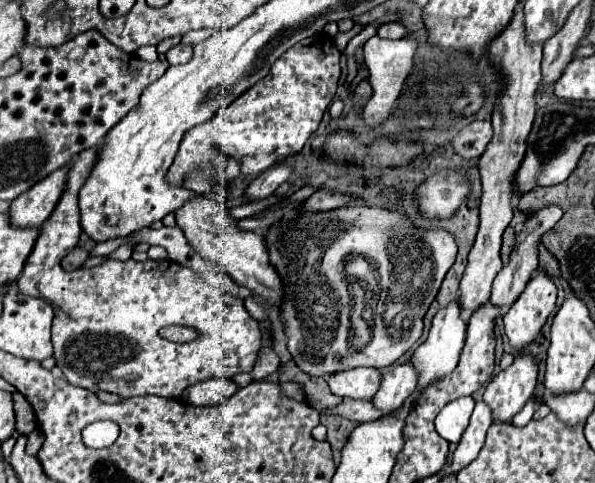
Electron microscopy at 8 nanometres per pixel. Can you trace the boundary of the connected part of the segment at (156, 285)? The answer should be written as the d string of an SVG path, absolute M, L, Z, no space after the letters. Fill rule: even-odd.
M98 147L82 151L72 161L66 191L50 219L42 223L42 235L18 279L18 289L24 295L42 297L54 309L54 359L66 381L94 393L116 393L124 399L136 395L176 399L188 385L212 377L232 379L238 373L250 373L254 381L262 381L274 373L280 367L280 359L274 349L260 349L258 353L258 323L250 319L242 303L252 291L236 285L221 267L218 273L196 273L168 259L152 261L138 251L128 261L106 261L88 271L64 271L60 267L60 257L78 245L82 233L76 193L90 175L96 153ZM166 325L192 327L198 337L188 343L162 339L158 331Z

